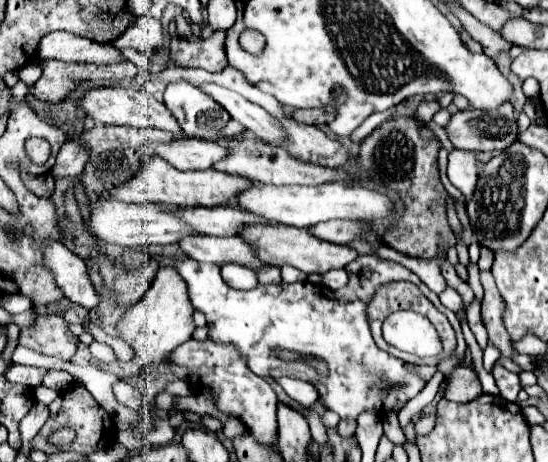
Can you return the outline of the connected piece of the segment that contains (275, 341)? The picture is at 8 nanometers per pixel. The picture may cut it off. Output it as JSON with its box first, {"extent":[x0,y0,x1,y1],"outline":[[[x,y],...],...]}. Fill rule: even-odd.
{"extent":[155,256,465,420],"outline":[[[155,256],[159,266],[173,266],[189,286],[191,304],[207,316],[209,338],[215,342],[231,342],[235,344],[249,362],[249,368],[261,378],[299,378],[315,386],[319,392],[319,402],[339,414],[341,420],[357,420],[361,412],[399,412],[407,400],[417,396],[425,388],[425,380],[415,372],[407,370],[405,362],[383,352],[371,338],[369,322],[365,318],[365,306],[371,300],[377,286],[387,284],[391,280],[409,280],[423,290],[423,294],[441,310],[455,334],[457,334],[457,348],[453,358],[441,358],[437,364],[437,372],[445,378],[459,366],[459,358],[465,354],[465,340],[461,334],[461,326],[457,316],[439,302],[439,296],[431,292],[417,274],[407,270],[397,262],[389,262],[377,256],[361,256],[347,266],[349,282],[339,290],[329,290],[319,284],[311,282],[295,282],[295,284],[259,284],[253,290],[235,290],[227,286],[219,274],[215,264],[203,264],[191,258],[165,258]],[[273,348],[291,348],[301,354],[317,354],[329,364],[329,376],[321,378],[313,368],[295,368],[295,364],[287,364],[273,354]],[[387,398],[387,410],[385,410]]]}

